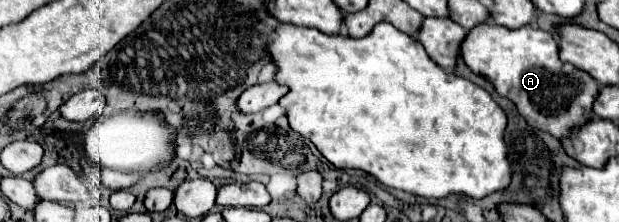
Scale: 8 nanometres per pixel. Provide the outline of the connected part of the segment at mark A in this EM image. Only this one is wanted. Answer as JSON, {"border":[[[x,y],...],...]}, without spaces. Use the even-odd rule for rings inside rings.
{"border":[[[477,25],[467,33],[461,57],[473,73],[487,77],[501,97],[511,99],[533,129],[551,133],[555,139],[565,139],[573,127],[585,125],[599,95],[599,83],[575,65],[565,65],[559,59],[557,39],[537,25],[521,29]]]}

